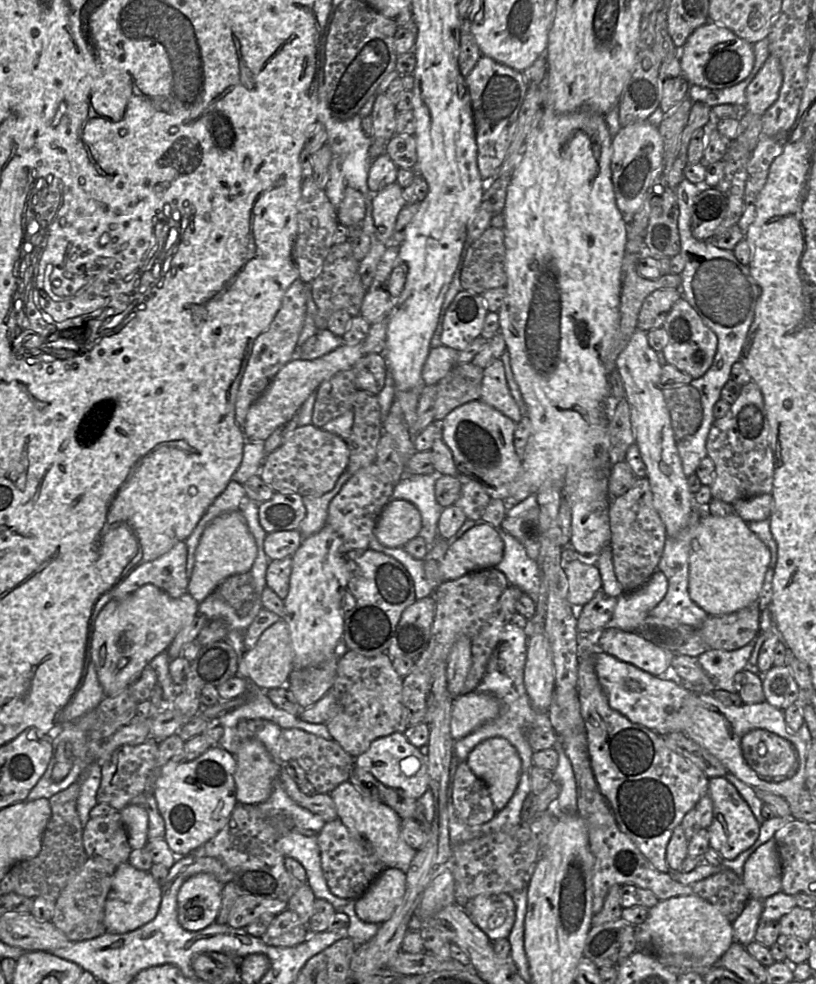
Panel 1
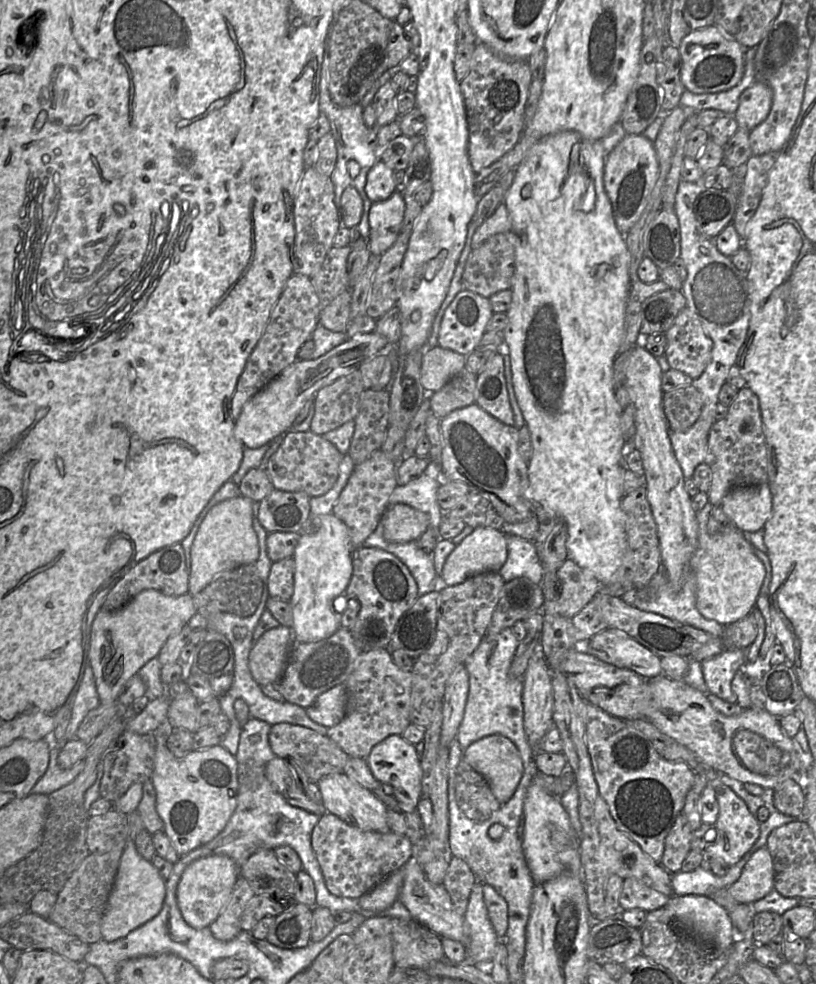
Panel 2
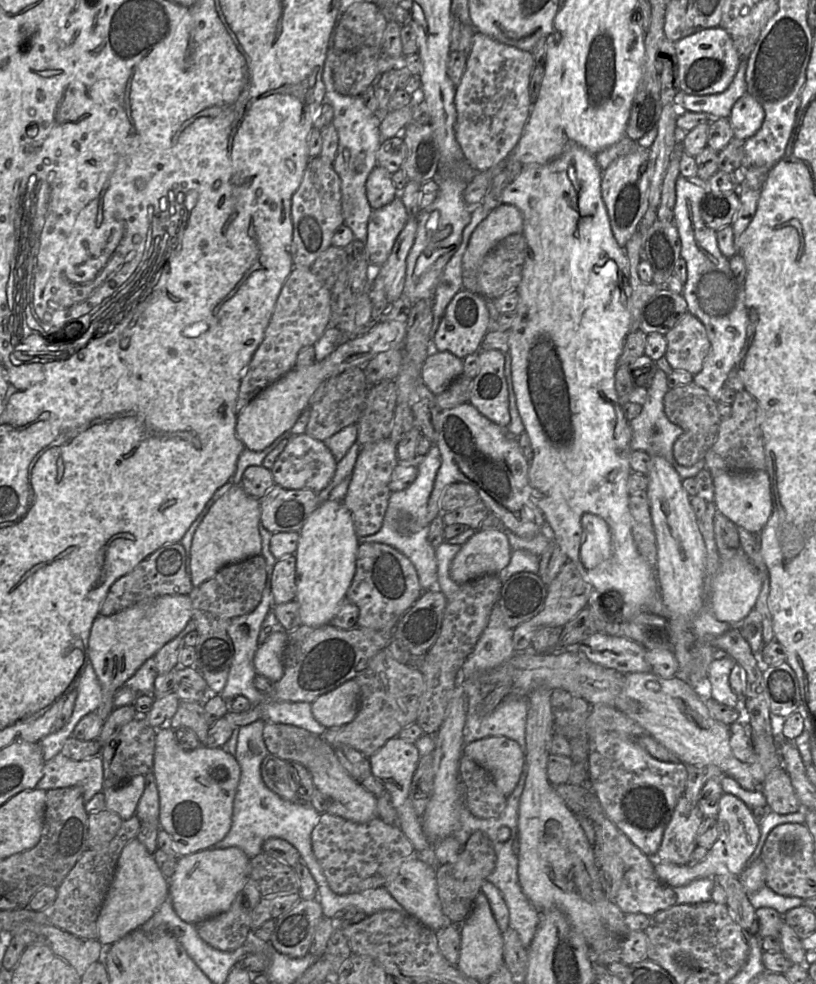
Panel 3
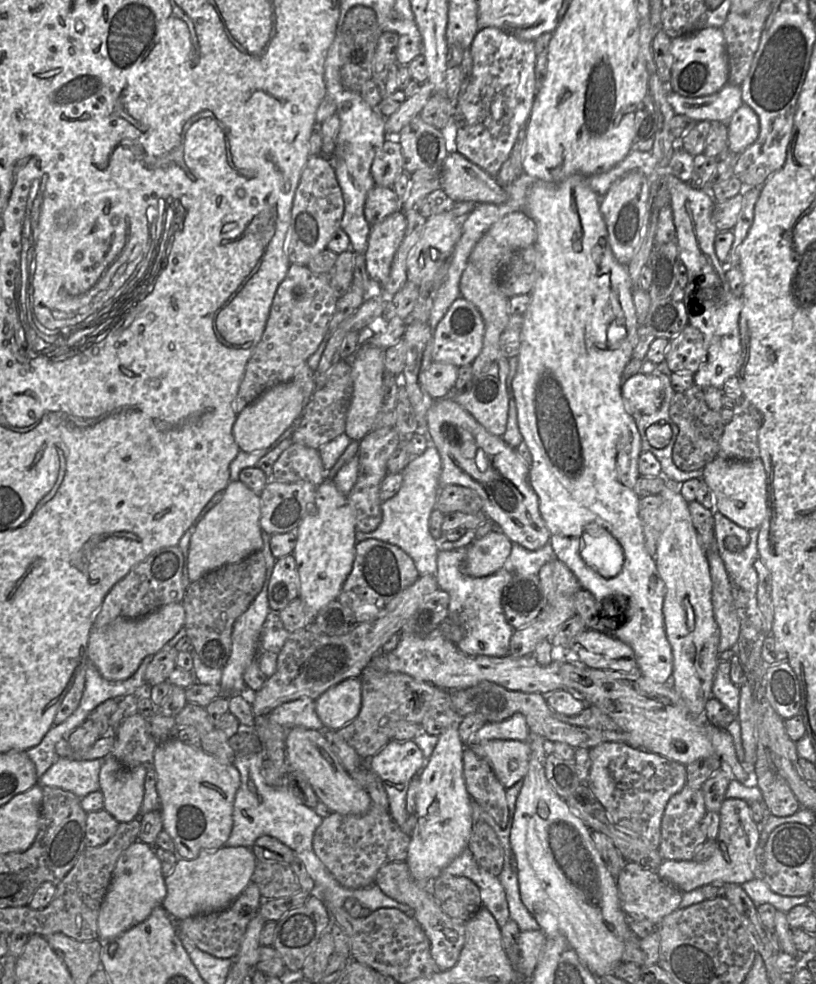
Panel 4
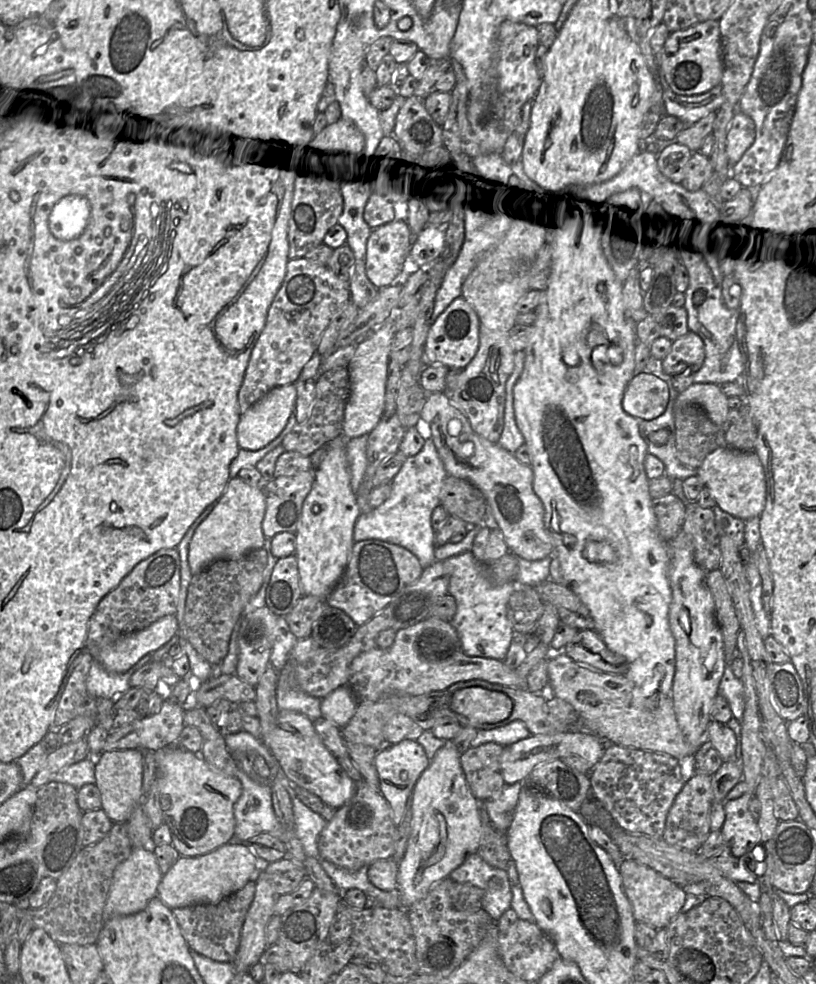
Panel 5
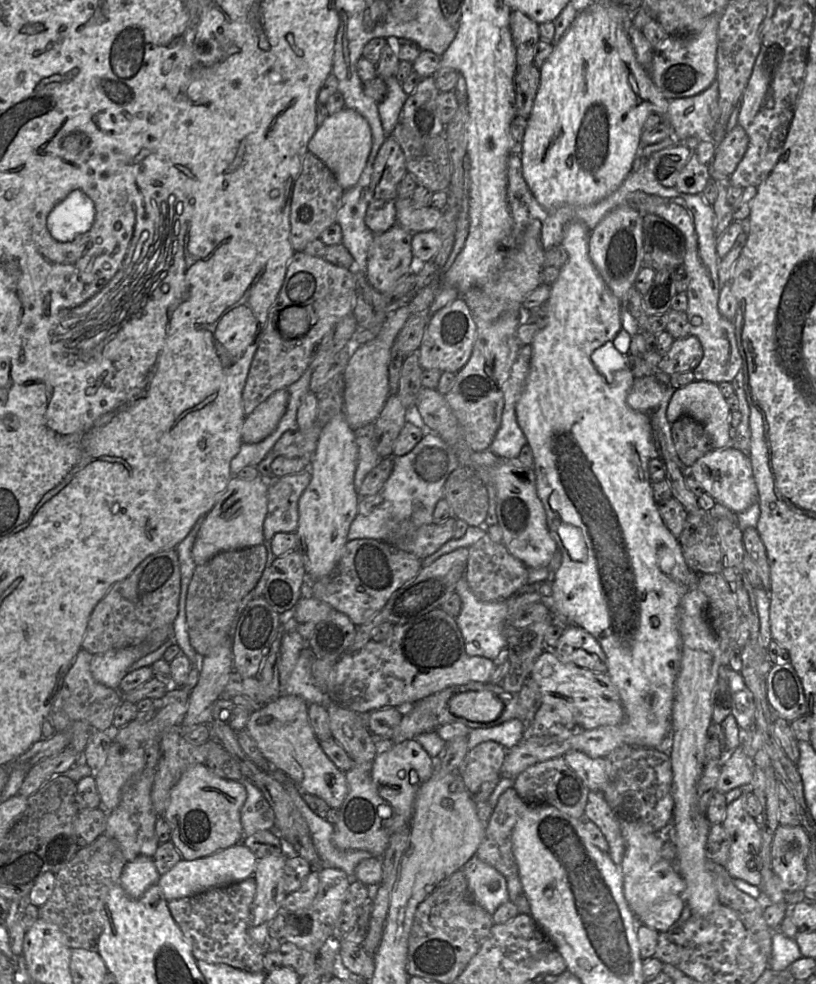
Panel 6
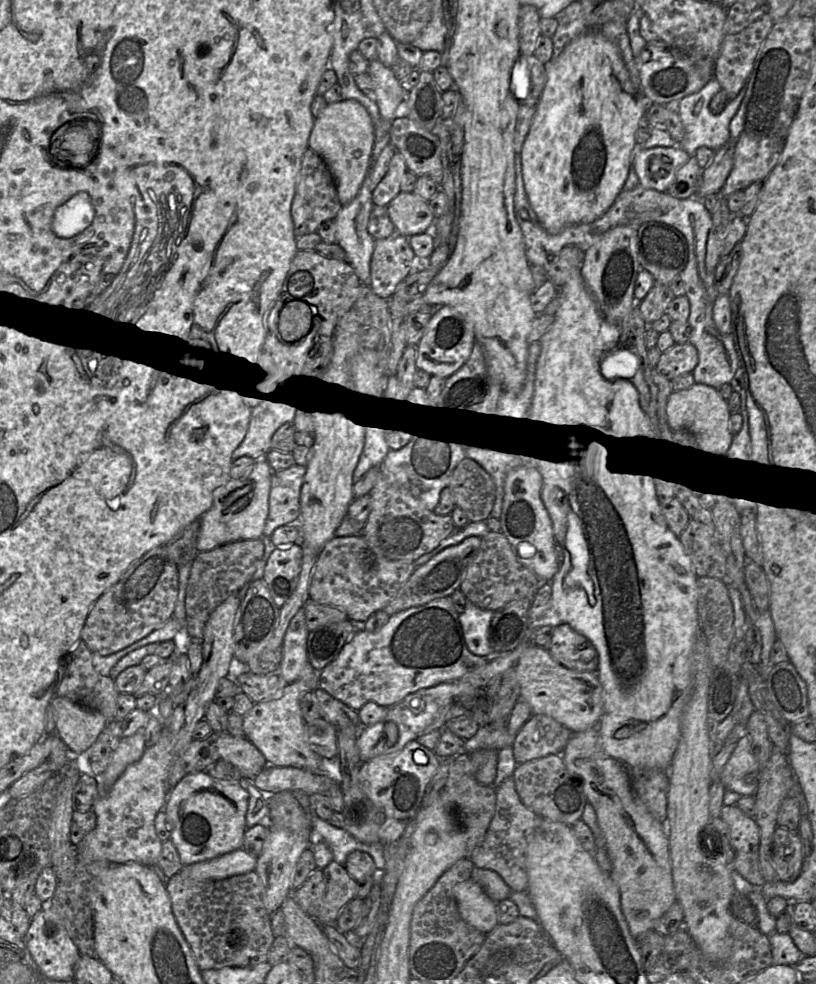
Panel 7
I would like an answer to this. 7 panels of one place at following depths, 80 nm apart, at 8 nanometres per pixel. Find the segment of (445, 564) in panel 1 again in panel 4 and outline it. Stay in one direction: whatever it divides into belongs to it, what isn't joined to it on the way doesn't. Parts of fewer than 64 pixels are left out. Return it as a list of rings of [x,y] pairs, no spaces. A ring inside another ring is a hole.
[[[495,528],[484,537],[475,538],[467,546],[461,571],[476,578],[489,576],[507,565],[511,551],[510,539],[501,530]]]

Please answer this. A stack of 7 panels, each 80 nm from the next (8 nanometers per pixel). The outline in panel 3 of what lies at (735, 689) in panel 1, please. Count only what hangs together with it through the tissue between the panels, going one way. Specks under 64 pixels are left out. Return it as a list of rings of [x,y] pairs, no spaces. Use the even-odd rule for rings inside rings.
[[[730,656],[713,660],[708,668],[708,680],[710,695],[713,699],[740,710],[740,698],[733,692],[729,683],[729,676],[735,663],[737,662]]]

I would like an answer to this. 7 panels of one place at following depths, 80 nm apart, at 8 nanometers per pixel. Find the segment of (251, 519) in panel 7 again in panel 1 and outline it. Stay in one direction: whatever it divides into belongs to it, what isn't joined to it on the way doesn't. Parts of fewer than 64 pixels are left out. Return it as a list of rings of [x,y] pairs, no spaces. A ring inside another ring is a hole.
[[[237,510],[214,518],[204,529],[194,557],[187,591],[198,603],[213,593],[226,578],[249,572],[257,557],[257,545],[242,512]]]

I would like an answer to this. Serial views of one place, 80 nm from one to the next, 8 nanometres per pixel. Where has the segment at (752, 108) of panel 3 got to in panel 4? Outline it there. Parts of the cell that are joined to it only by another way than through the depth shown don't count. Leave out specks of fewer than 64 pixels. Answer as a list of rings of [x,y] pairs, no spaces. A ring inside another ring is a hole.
[[[744,103],[734,112],[727,126],[728,150],[735,155],[741,154],[759,135],[759,118],[755,111]]]

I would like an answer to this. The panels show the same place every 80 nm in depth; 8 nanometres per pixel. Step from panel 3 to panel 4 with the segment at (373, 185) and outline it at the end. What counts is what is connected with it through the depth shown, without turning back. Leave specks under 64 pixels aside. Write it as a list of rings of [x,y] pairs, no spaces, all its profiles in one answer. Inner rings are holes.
[[[375,185],[367,194],[364,216],[370,226],[401,209],[401,200],[392,187]]]

